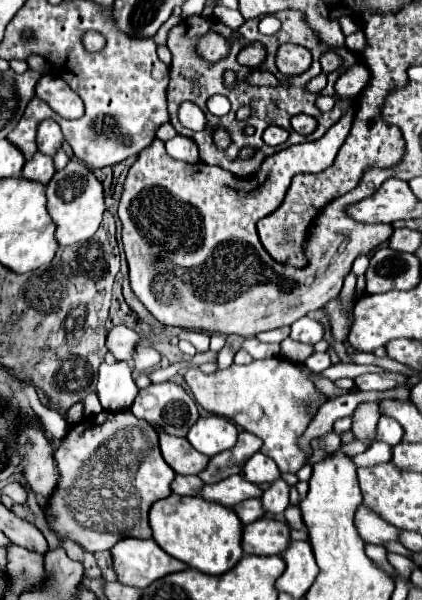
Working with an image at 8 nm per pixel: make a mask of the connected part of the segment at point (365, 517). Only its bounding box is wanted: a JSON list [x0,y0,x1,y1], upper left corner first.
[355,505,399,545]

